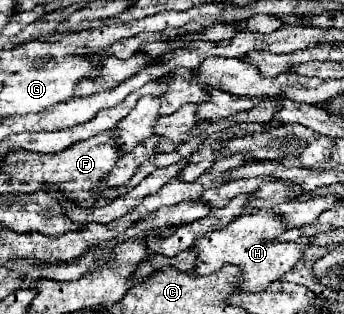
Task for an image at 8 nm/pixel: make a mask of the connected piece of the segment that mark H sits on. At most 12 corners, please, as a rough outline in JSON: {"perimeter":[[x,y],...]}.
{"perimeter":[[273,212],[241,214],[207,232],[195,276],[241,268],[239,288],[261,292],[307,244],[279,242]]}

